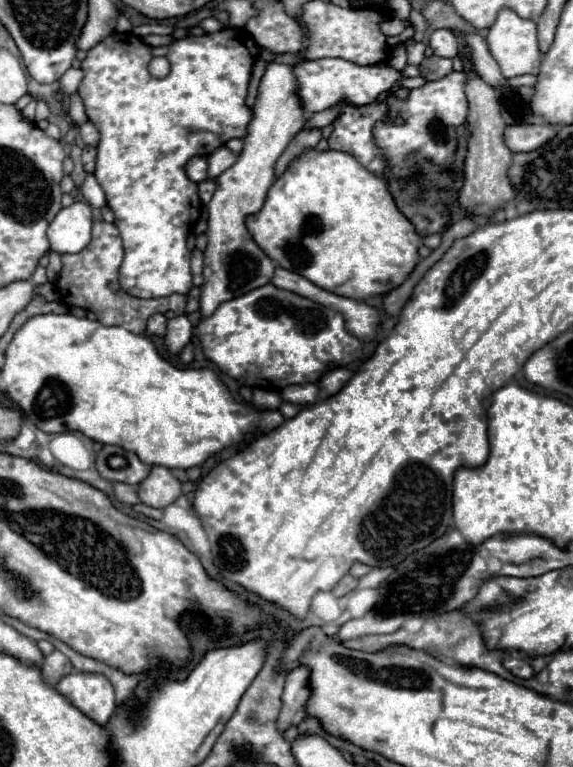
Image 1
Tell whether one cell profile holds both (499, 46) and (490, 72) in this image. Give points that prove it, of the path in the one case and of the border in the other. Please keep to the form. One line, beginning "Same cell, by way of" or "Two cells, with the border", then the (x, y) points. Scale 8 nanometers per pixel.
Two cells, with the border (485, 35), (486, 44), (488, 45), (491, 55), (499, 64), (503, 77), (506, 77), (508, 79)

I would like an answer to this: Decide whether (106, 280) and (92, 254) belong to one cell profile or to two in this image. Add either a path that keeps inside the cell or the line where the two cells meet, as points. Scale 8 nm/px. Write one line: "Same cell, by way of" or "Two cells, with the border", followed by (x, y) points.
Same cell, by way of (94, 269)

